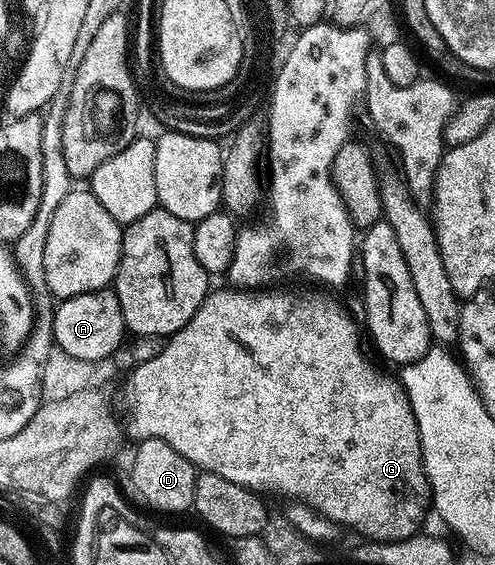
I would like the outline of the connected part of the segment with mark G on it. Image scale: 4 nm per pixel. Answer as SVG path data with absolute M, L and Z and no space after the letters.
M228 288L229 290L210 289L207 297L203 300L203 304L199 304L199 308L195 312L195 316L191 316L191 320L187 324L183 324L183 328L179 328L179 332L168 335L163 352L159 352L159 356L154 356L151 360L147 360L147 364L139 364L131 371L133 378L133 434L134 439L158 438L167 444L171 444L171 448L175 448L175 452L179 452L179 456L187 456L187 460L192 466L196 466L198 471L214 474L215 476L223 476L223 480L231 480L231 484L239 484L243 488L254 491L262 496L270 496L269 494L278 494L281 498L294 498L294 503L309 506L315 513L328 518L330 522L338 527L350 526L353 530L358 530L365 540L375 542L401 542L404 538L414 537L422 529L421 521L425 518L425 513L431 510L431 491L429 488L429 478L425 475L425 468L421 460L421 437L419 436L419 428L415 420L415 412L411 408L409 398L405 395L400 381L396 377L393 378L389 374L384 374L367 355L361 351L361 334L357 331L357 326L353 323L353 318L336 302L333 298L328 298L325 294L316 294L313 290L305 290L302 294L284 294L283 291L277 290L281 288Z

